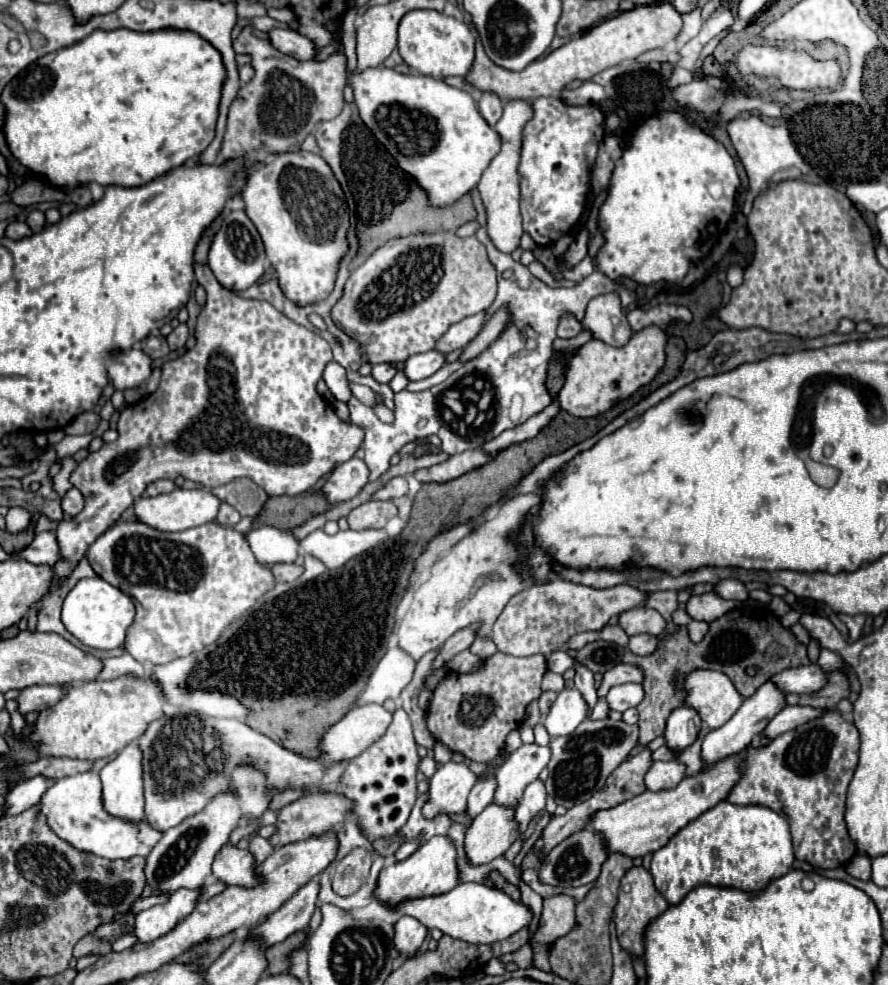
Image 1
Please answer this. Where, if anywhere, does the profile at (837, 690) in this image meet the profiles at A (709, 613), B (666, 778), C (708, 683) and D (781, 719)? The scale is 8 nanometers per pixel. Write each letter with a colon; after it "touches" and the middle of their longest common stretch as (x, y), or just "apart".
A: apart
B: apart
C: apart
D: touches (808, 704)

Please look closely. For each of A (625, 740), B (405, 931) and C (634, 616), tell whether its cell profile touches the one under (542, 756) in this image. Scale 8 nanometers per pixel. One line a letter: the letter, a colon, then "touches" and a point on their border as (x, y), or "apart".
A: touches (550, 755)
B: apart
C: apart

